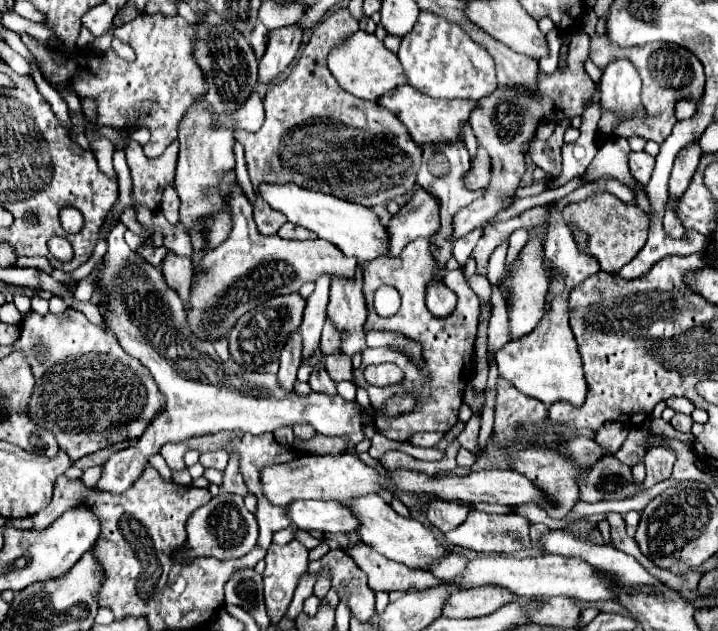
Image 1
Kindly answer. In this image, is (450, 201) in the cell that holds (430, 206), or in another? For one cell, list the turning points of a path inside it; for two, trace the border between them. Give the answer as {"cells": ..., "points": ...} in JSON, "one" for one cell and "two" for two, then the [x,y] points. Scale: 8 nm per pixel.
{"cells":"two","points":[[417,185],[422,186],[425,190],[427,190],[427,192],[432,192],[433,196],[436,196],[441,201],[440,230],[430,240]]}

